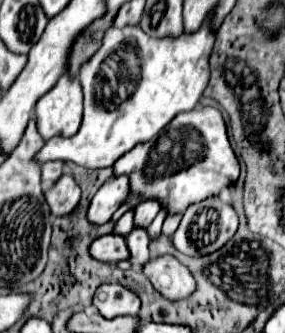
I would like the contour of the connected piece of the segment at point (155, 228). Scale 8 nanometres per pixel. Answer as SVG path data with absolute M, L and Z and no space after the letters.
M161 209L155 219L152 221L151 225L147 228L150 240L155 239L160 236L162 230L162 224L166 218L165 209Z

